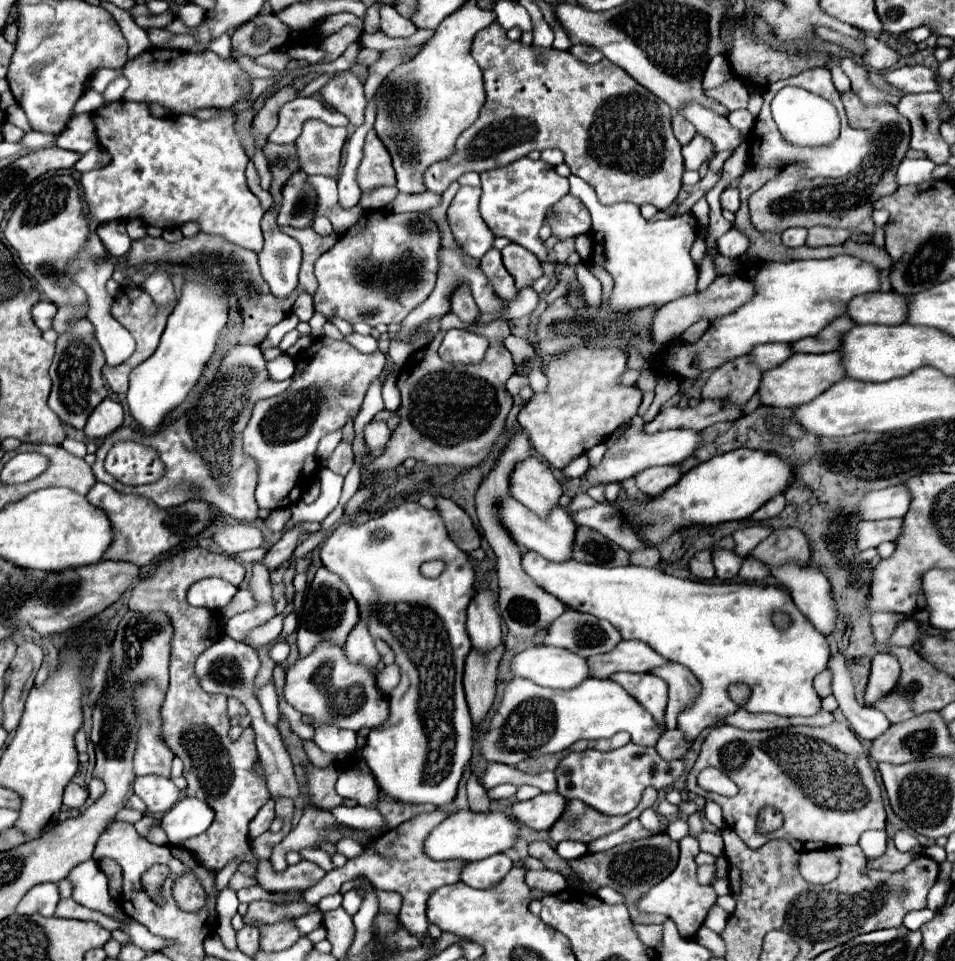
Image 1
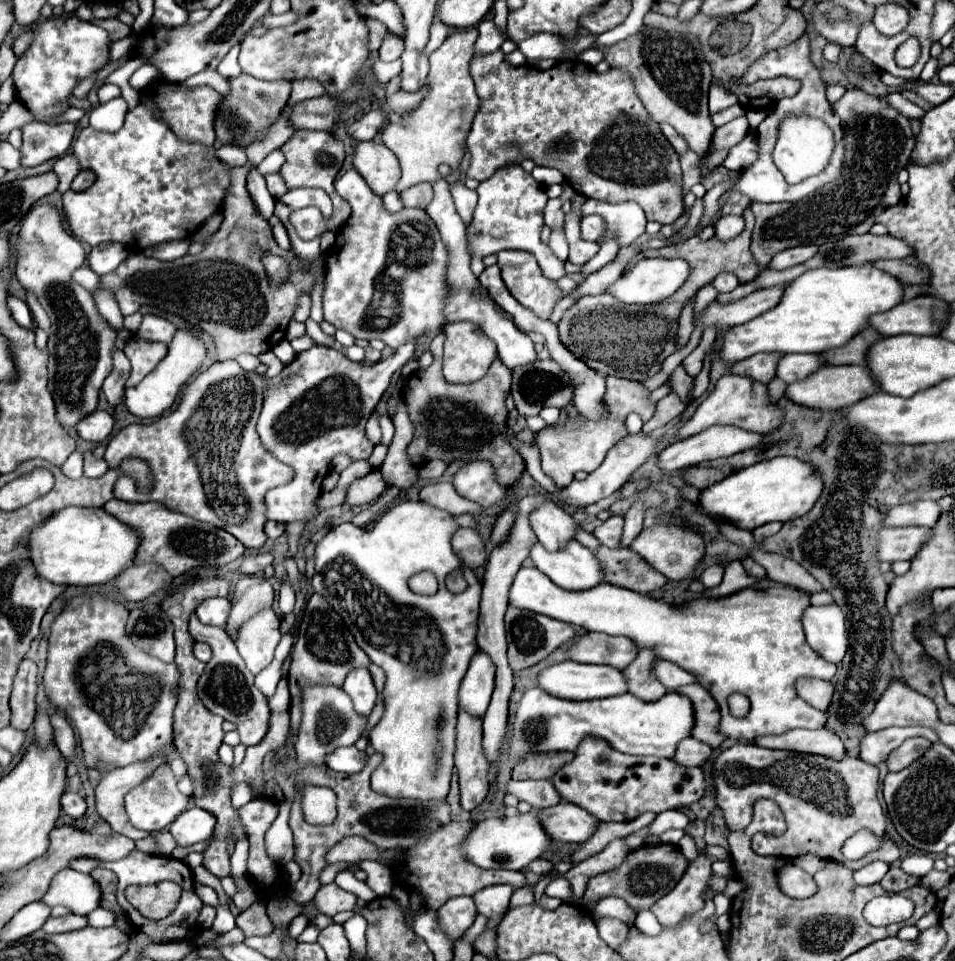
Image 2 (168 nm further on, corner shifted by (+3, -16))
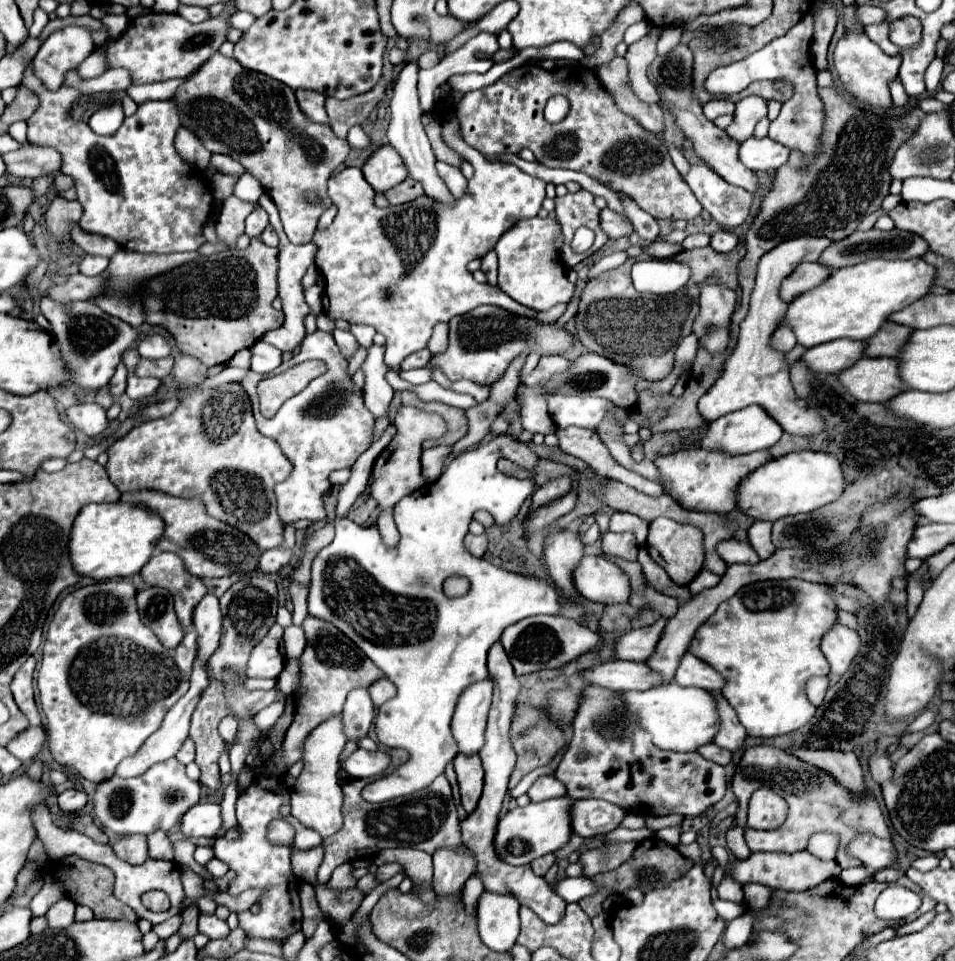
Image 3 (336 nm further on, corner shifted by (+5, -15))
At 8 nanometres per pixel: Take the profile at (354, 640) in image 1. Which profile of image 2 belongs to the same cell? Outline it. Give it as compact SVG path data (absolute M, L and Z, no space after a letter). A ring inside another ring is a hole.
M367 668L353 670L343 684L343 690L351 696L351 702L355 706L355 712L361 716L369 716L375 702L377 702L377 690L373 686L371 674Z

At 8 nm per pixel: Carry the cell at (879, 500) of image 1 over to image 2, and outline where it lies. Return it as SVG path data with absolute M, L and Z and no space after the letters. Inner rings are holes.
M919 500L903 506L895 506L885 516L885 526L927 526L933 528L939 520L939 504L935 500Z

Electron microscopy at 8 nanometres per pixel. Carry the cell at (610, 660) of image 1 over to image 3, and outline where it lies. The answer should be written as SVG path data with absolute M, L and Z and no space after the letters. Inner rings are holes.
M685 653L675 671L675 683L681 687L701 687L707 691L719 691L725 681L721 679L721 675L717 675L717 671L711 671L707 663Z

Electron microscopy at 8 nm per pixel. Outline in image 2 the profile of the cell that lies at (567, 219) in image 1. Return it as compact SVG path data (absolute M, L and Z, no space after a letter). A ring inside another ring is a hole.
M585 216L581 220L581 236L585 240L597 242L599 236L603 236L603 218L601 216Z

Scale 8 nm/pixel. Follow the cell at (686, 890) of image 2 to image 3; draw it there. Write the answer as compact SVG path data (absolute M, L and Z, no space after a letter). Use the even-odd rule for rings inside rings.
M809 851L799 853L751 853L749 859L733 861L731 869L725 873L731 879L743 883L761 883L771 889L781 891L807 891L815 885L819 885L825 879L833 879L841 873L841 867L835 861L819 861Z

